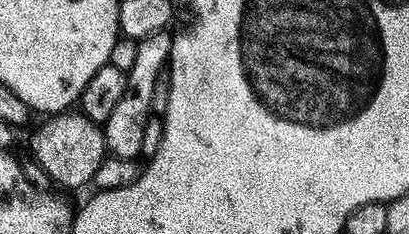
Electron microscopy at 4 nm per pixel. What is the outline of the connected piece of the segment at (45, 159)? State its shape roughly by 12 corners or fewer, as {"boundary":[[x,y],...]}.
{"boundary":[[100,67],[86,114],[47,117],[30,138],[38,169],[62,186],[93,183],[108,156],[103,127],[127,71]]}

